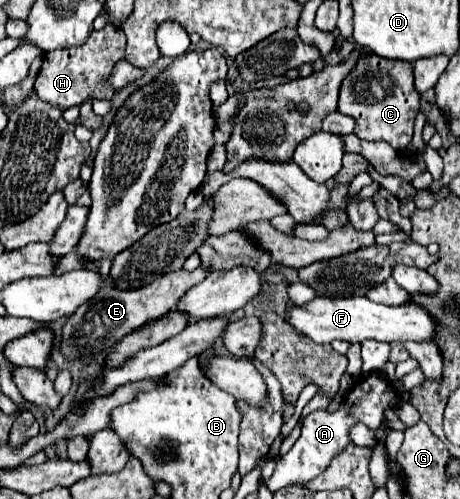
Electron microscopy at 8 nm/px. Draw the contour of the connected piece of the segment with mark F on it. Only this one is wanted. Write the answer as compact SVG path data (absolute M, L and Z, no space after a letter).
M314 297L304 305L294 305L288 315L288 323L314 343L330 343L344 339L348 343L362 343L364 339L376 341L432 341L434 323L432 317L414 303L388 307L374 303L366 297Z

